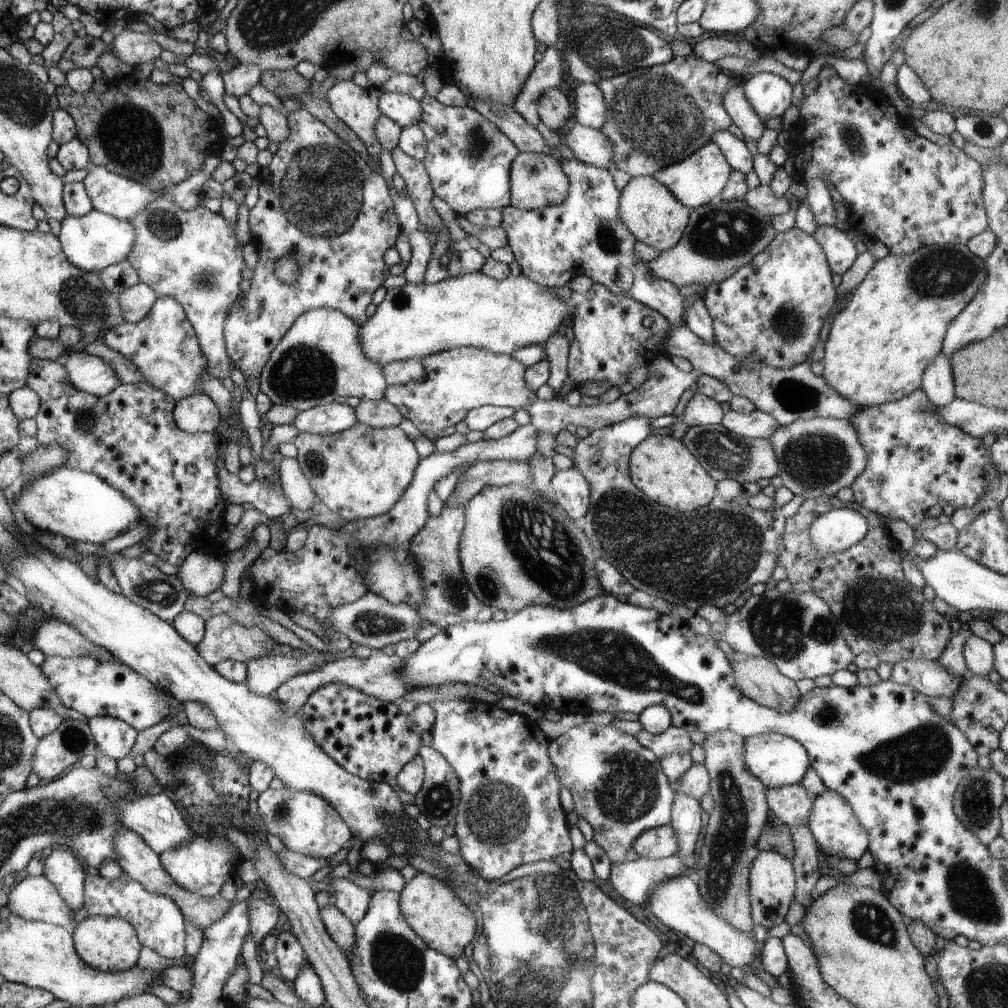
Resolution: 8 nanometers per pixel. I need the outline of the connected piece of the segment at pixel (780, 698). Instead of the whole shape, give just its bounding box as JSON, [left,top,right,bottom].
[731,657,801,714]

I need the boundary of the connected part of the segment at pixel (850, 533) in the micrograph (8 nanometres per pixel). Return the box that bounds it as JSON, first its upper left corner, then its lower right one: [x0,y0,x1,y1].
[810,508,867,555]

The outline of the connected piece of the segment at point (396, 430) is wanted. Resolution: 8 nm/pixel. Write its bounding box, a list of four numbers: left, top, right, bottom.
[294,423,421,522]

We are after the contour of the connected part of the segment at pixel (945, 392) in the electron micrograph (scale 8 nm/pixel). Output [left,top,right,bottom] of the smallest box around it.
[921,352,957,407]

